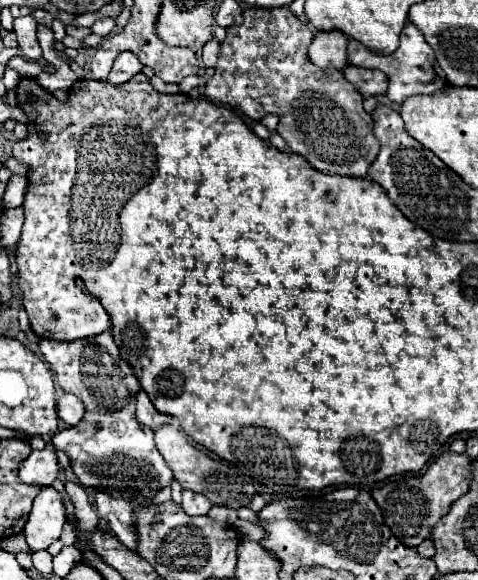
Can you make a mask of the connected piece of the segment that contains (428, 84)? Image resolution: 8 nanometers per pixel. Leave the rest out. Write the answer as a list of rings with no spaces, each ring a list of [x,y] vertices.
[[[406,24],[402,34],[400,34],[400,46],[394,54],[390,56],[380,56],[370,52],[364,44],[356,42],[356,40],[348,40],[348,60],[352,66],[358,68],[370,68],[370,70],[382,70],[388,78],[390,78],[390,86],[386,96],[394,102],[394,104],[402,104],[406,98],[416,96],[416,94],[436,94],[440,92],[444,86],[448,86],[448,80],[444,78],[444,72],[440,70],[432,48],[426,44],[424,36],[420,34],[420,30],[416,30],[414,24]]]

